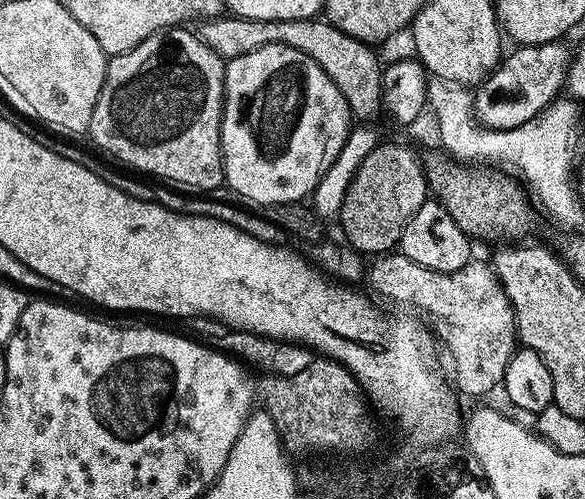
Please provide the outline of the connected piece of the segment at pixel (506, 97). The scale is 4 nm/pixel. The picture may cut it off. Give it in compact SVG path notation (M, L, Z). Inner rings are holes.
M562 42L542 43L540 47L514 48L511 56L504 58L499 66L478 84L473 91L473 112L475 120L482 127L493 131L517 129L517 125L525 125L529 117L537 117L541 109L555 102L564 90L567 77L569 55L563 52Z

